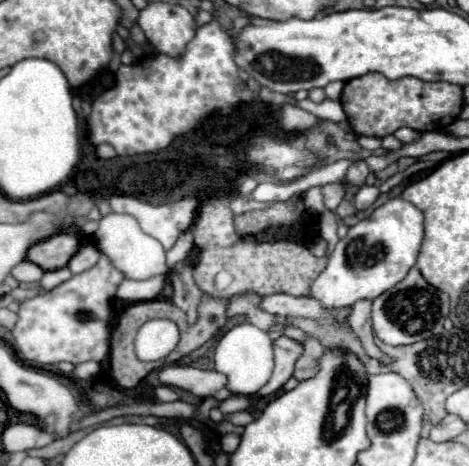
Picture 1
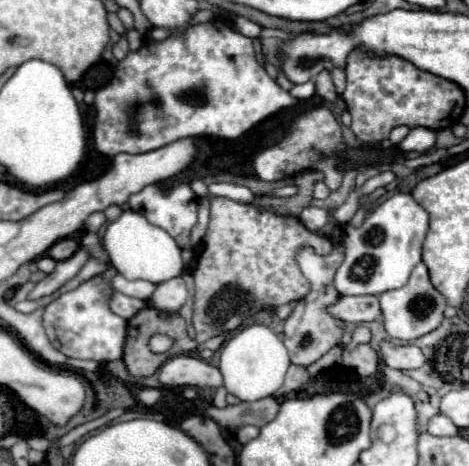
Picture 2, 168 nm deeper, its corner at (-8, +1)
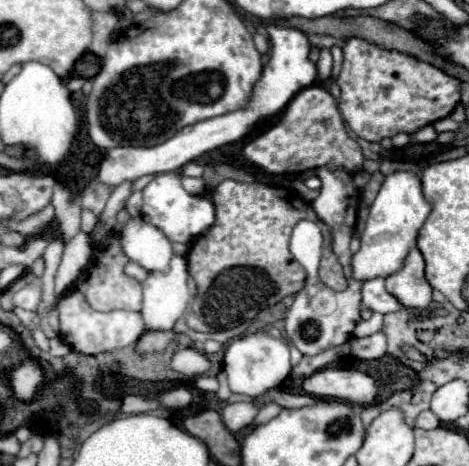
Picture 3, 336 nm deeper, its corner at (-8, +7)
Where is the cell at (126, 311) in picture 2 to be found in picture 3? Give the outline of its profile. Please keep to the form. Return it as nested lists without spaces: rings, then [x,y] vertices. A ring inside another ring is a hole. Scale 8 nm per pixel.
[[[126,211],[118,213],[118,225],[116,229],[112,229],[108,233],[108,237],[104,239],[104,243],[100,247],[94,249],[94,259],[92,265],[80,275],[76,287],[84,293],[84,297],[88,299],[88,303],[94,309],[102,309],[102,311],[110,311],[110,309],[140,309],[142,305],[142,285],[130,277],[126,277],[122,273],[124,265],[128,263],[126,255],[120,249],[120,227],[122,223],[128,219],[130,215]]]

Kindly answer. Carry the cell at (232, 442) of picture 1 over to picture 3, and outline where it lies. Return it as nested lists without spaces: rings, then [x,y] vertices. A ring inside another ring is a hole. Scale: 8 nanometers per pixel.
[[[268,403],[268,405],[264,405],[264,407],[258,411],[258,415],[256,415],[256,419],[252,421],[250,427],[256,427],[256,425],[262,425],[262,423],[268,423],[268,421],[270,421],[272,417],[276,417],[280,411],[282,411],[282,407],[276,405],[276,403]]]

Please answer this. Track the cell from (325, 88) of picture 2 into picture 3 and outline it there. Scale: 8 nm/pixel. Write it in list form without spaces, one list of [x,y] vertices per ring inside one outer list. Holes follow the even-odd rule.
[[[328,49],[320,51],[320,59],[318,59],[318,79],[322,83],[326,83],[330,79],[330,71],[332,71],[332,55]]]

